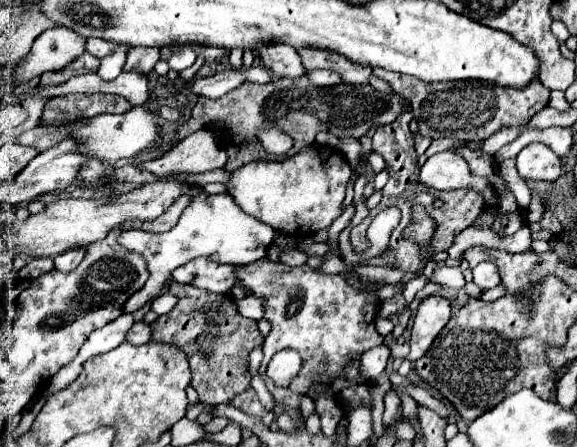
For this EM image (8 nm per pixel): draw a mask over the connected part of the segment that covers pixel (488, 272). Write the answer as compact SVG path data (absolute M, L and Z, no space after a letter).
M479 263L477 267L473 267L473 283L475 283L477 287L481 287L481 289L497 287L497 285L501 283L497 265L491 265L491 263Z

